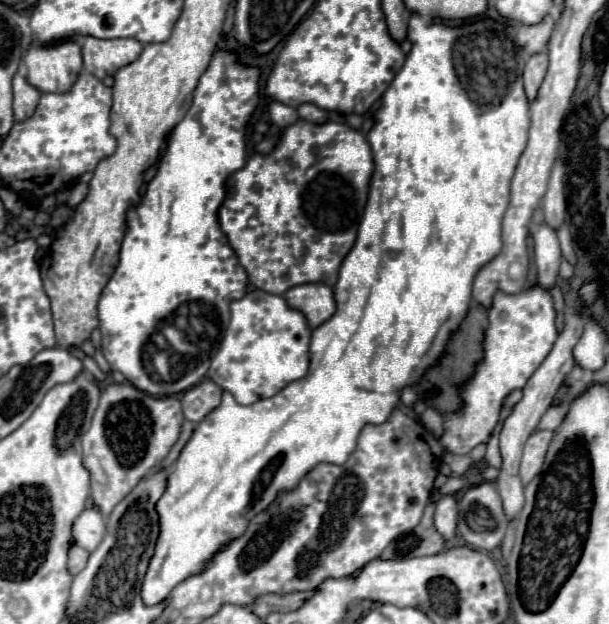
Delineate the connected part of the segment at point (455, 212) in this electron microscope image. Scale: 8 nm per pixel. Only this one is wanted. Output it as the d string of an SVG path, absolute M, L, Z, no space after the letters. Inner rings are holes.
M481 17L475 21L467 21L461 27L447 27L443 23L429 25L425 29L425 35L413 43L411 53L405 59L403 69L395 75L393 83L381 97L381 105L375 111L375 125L367 133L367 143L373 153L375 171L371 177L371 189L369 189L369 201L363 213L363 221L359 225L359 235L349 251L349 255L343 259L339 267L339 279L333 289L337 309L331 319L321 323L311 331L311 343L309 343L309 371L303 379L289 383L285 389L281 389L277 395L261 399L253 405L239 405L229 391L223 391L221 403L205 415L201 423L197 423L191 439L181 449L175 467L167 475L167 487L165 495L157 501L157 515L161 523L161 535L157 537L157 551L153 553L153 559L149 559L149 571L145 573L145 583L141 583L141 599L145 605L157 605L169 597L173 587L177 583L185 581L189 575L197 575L205 571L205 563L221 551L221 547L229 545L237 535L245 533L245 527L251 523L255 515L265 511L269 503L277 497L281 491L293 491L297 483L319 463L333 463L343 465L345 459L353 453L357 445L359 431L365 425L381 425L387 421L391 411L399 405L401 389L407 385L419 383L425 369L439 363L443 357L449 339L453 337L453 331L461 325L469 311L471 303L471 287L477 271L501 251L501 219L505 213L505 207L509 205L509 183L513 179L513 171L517 169L517 159L521 157L521 151L525 151L527 143L527 131L529 131L529 101L523 91L523 73L525 59L521 57L521 47L515 41L513 25L499 25L493 19Z

